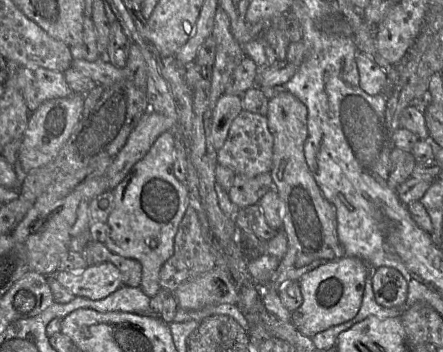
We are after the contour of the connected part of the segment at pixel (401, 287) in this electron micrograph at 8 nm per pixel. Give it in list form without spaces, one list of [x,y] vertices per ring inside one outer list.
[[[386,266],[375,268],[371,282],[377,304],[387,308],[401,307],[405,304],[408,294],[407,281],[395,268]]]

